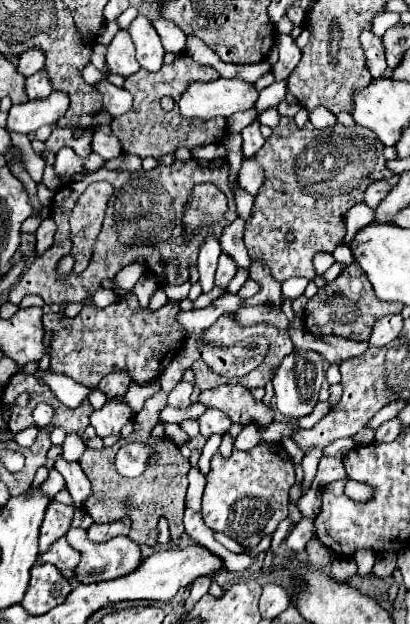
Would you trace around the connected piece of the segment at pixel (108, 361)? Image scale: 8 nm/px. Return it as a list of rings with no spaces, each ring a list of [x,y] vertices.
[[[125,299],[97,309],[95,305],[85,305],[75,319],[69,319],[65,313],[47,313],[43,315],[45,329],[53,335],[51,339],[51,371],[63,373],[89,389],[95,389],[99,381],[113,371],[127,371],[131,381],[147,383],[163,373],[171,363],[171,357],[181,351],[185,343],[183,327],[175,321],[175,315],[181,311],[179,301],[169,301],[157,309],[131,309]]]

